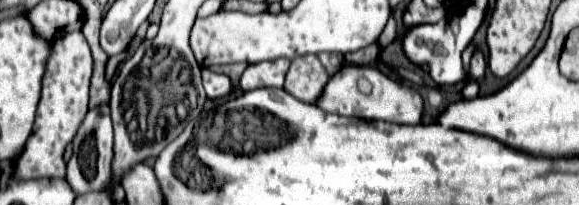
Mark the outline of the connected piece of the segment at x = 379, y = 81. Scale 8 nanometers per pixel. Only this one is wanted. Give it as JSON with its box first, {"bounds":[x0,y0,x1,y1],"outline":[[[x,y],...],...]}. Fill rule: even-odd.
{"bounds":[315,65,423,125],"outline":[[[343,65],[325,85],[323,93],[315,101],[317,107],[321,107],[327,113],[345,115],[345,117],[359,117],[359,119],[375,119],[375,121],[391,121],[401,125],[417,125],[421,121],[423,113],[423,99],[415,89],[409,89],[401,83],[395,83],[387,75],[383,75],[375,67],[367,65]],[[359,79],[367,79],[371,83],[369,93],[361,93]]]}

